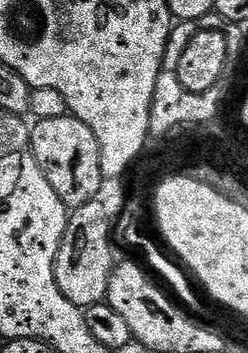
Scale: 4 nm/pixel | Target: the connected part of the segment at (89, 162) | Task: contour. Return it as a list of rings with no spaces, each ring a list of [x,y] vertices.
[[[72,115],[60,118],[44,118],[30,128],[30,149],[44,174],[48,186],[56,190],[60,202],[73,210],[84,206],[89,200],[99,199],[104,177],[100,166],[100,146],[96,134]]]

